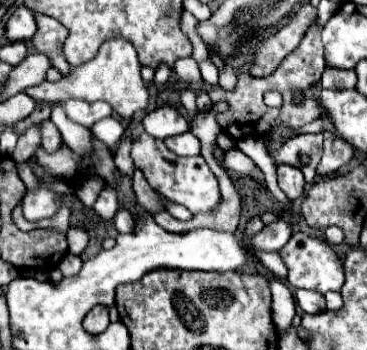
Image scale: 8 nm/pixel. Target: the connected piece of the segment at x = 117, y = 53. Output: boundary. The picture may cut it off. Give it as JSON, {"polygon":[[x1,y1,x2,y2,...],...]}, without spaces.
{"polygon":[[111,37,99,47,99,53,87,61,85,65,79,65,71,69,71,73,55,83,43,81,31,89,25,89,25,93,35,101,67,101,67,99,81,99,81,101,107,101,115,113,119,113,123,119,131,119,135,111,141,111,149,105,149,93,147,85,141,79,141,63,137,59,135,47,123,39,123,37]]}

